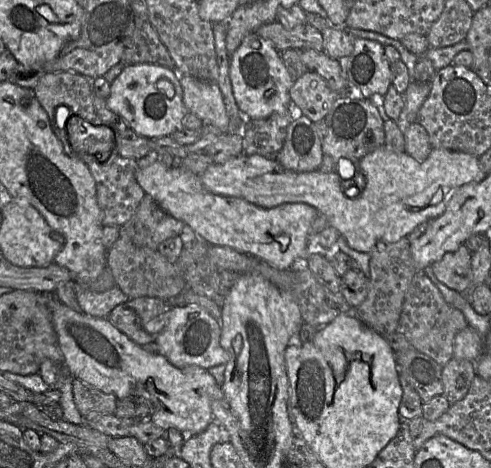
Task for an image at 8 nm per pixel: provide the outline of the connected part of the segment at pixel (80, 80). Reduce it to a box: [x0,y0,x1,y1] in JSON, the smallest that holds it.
[32,71,105,154]

